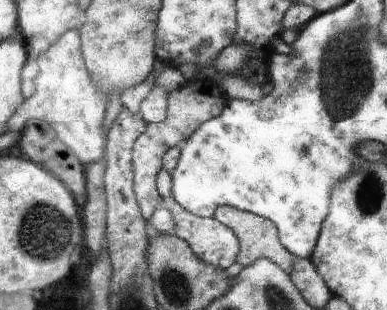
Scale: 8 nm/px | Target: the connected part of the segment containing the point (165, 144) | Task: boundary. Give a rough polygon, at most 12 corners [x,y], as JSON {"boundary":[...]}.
{"boundary":[[202,79],[168,93],[165,121],[148,122],[132,149],[145,221],[161,197],[165,152],[222,113],[223,91]]}

